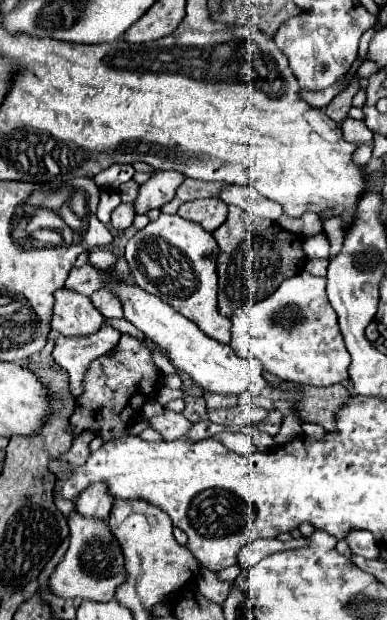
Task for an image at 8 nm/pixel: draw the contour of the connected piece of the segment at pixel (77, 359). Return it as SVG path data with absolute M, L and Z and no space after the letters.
M102 325L96 333L80 337L78 345L54 347L52 357L60 367L70 373L70 391L74 395L82 393L82 373L86 371L86 365L102 353L110 351L118 343L118 337L120 333L116 329Z

